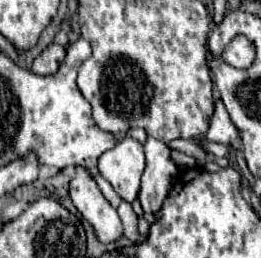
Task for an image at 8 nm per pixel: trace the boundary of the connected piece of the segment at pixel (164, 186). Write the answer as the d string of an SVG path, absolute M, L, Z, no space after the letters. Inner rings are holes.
M153 137L143 143L147 155L147 167L141 177L139 199L145 213L157 213L169 193L171 181L177 175L177 167L171 161L171 149Z

